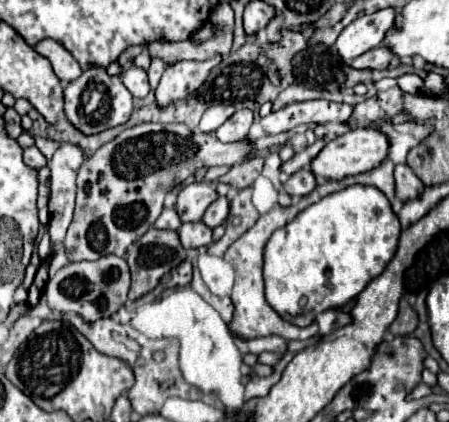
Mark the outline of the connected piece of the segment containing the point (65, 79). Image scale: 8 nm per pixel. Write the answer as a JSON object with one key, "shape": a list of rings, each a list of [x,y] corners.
{"shape":[[[42,39],[40,43],[34,45],[34,49],[52,63],[52,69],[62,83],[70,83],[78,79],[78,75],[82,73],[78,61],[72,57],[72,53],[62,43],[54,39]]]}

